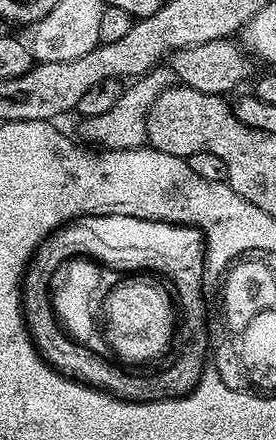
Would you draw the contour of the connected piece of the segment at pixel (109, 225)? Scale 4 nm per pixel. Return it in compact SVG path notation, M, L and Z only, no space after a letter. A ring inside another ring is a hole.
M83 215L79 219L74 219L65 224L63 227L57 228L48 239L42 241L40 247L37 248L37 252L33 254L33 258L29 260L29 266L25 269L25 277L23 280L23 314L25 316L25 326L31 336L32 342L35 344L38 351L41 353L42 359L46 363L52 365L56 370L64 373L66 376L72 377L75 373L79 373L79 381L83 378L83 371L77 371L77 347L85 351L85 333L83 333L83 325L75 325L73 319L75 317L83 317L83 315L91 315L95 313L95 301L103 295L105 287L113 283L113 279L119 275L119 273L129 273L129 281L135 281L135 279L145 279L145 281L151 281L155 283L167 297L167 303L173 303L169 307L187 307L187 309L175 309L171 315L171 331L169 331L169 339L167 339L167 345L163 345L161 351L165 351L171 359L165 359L165 361L147 361L147 357L143 359L137 359L137 357L127 357L127 377L121 377L119 371L123 373L123 353L113 345L111 341L111 335L109 335L109 321L103 321L103 337L101 337L101 363L115 369L117 373L109 371L109 373L101 373L105 375L107 379L101 379L101 386L111 385L111 390L108 394L118 398L124 399L133 405L155 405L160 399L168 399L170 401L180 399L182 395L189 394L194 387L197 386L199 380L201 380L201 373L205 370L205 360L207 358L207 348L211 343L211 332L207 326L207 295L206 292L201 290L203 285L203 269L205 268L205 236L202 235L201 230L198 227L184 227L181 223L160 223L159 221L147 221L146 219L140 219L139 217L123 217L122 215Z

